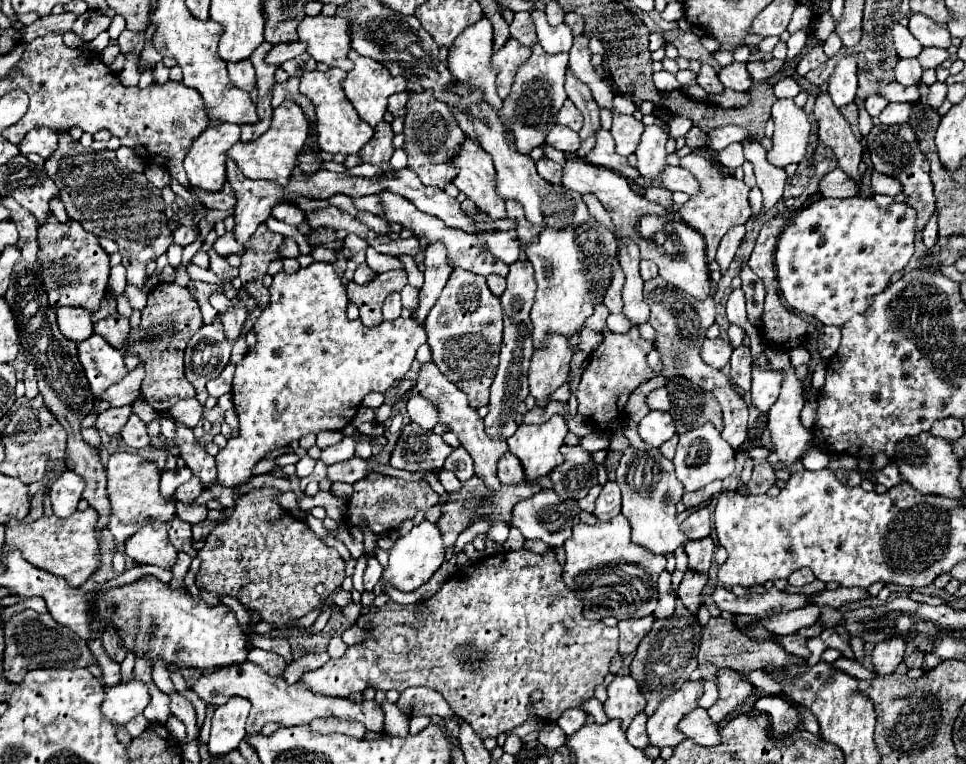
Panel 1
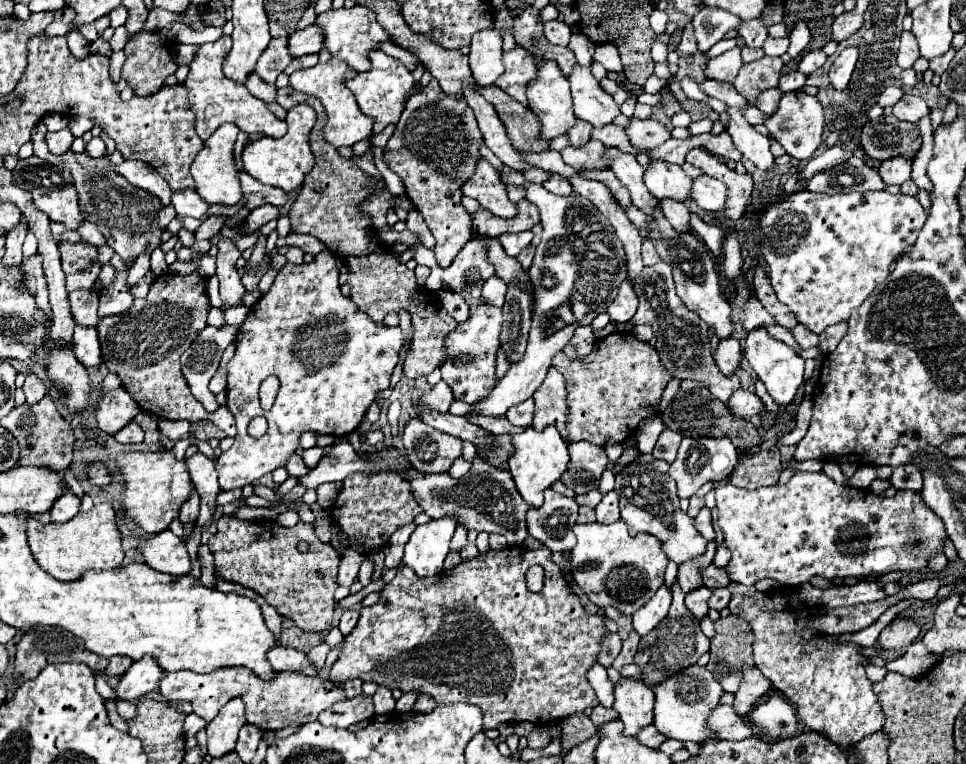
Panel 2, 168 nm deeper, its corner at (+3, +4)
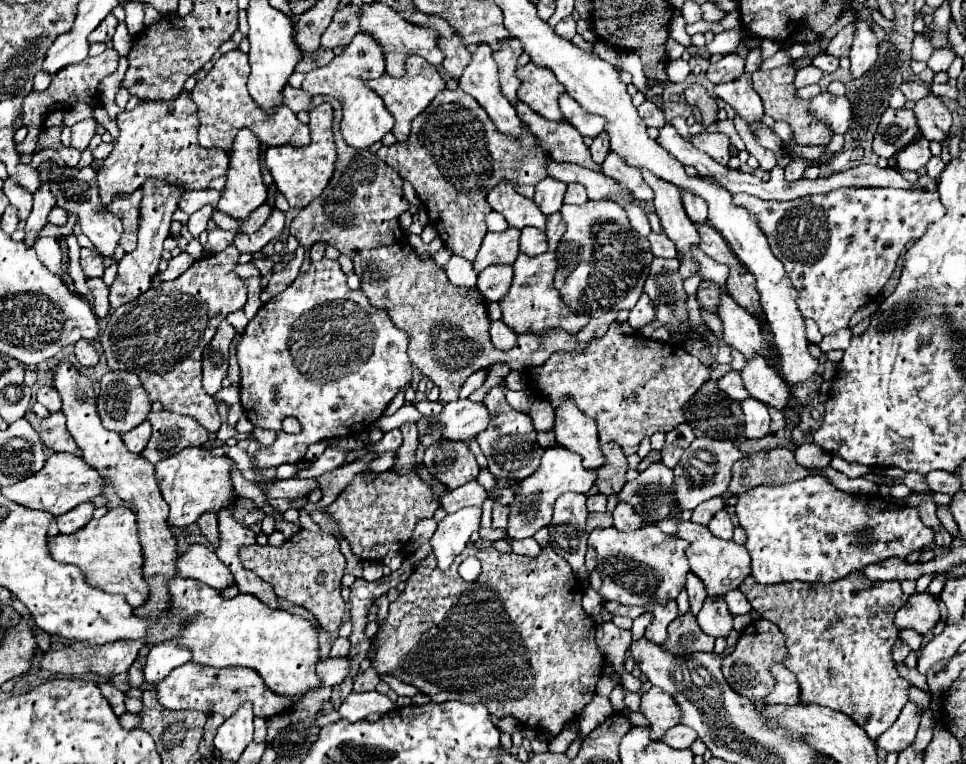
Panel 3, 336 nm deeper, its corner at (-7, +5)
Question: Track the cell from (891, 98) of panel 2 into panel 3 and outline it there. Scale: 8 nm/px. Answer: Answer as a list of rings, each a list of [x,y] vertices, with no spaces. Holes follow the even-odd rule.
[[[904,83],[904,85],[900,85],[902,93],[910,101],[920,101],[922,97],[926,97],[930,93],[930,87],[932,87],[930,83]]]

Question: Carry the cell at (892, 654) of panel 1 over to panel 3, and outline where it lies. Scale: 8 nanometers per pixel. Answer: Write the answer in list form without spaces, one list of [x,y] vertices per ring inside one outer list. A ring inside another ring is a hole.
[[[928,591],[914,593],[906,605],[896,613],[896,625],[900,629],[914,629],[920,635],[926,635],[940,619],[940,607],[934,595]]]

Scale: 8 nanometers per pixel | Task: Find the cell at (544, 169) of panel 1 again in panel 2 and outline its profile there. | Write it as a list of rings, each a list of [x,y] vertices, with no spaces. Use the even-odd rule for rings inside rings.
[[[550,172],[550,178],[542,184],[546,190],[550,190],[552,194],[572,194],[572,186],[570,186],[570,182],[564,178],[564,176],[560,176],[560,174],[556,174],[556,172]]]

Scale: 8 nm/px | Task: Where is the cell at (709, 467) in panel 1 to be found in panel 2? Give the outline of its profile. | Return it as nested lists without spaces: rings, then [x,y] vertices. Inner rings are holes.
[[[722,436],[722,438],[682,438],[680,448],[678,448],[678,456],[670,464],[668,474],[678,484],[678,496],[690,498],[704,482],[708,482],[708,480],[720,482],[720,480],[728,478],[730,470],[734,470],[736,462],[738,462],[736,448],[734,448],[732,440],[726,436]]]

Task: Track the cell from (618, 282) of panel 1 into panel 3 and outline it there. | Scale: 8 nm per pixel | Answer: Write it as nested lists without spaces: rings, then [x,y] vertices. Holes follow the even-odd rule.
[[[642,293],[642,297],[638,299],[638,303],[634,305],[634,309],[630,311],[630,319],[628,323],[638,331],[640,327],[652,323],[656,319],[656,307],[654,303],[650,301],[650,297],[646,293]]]

